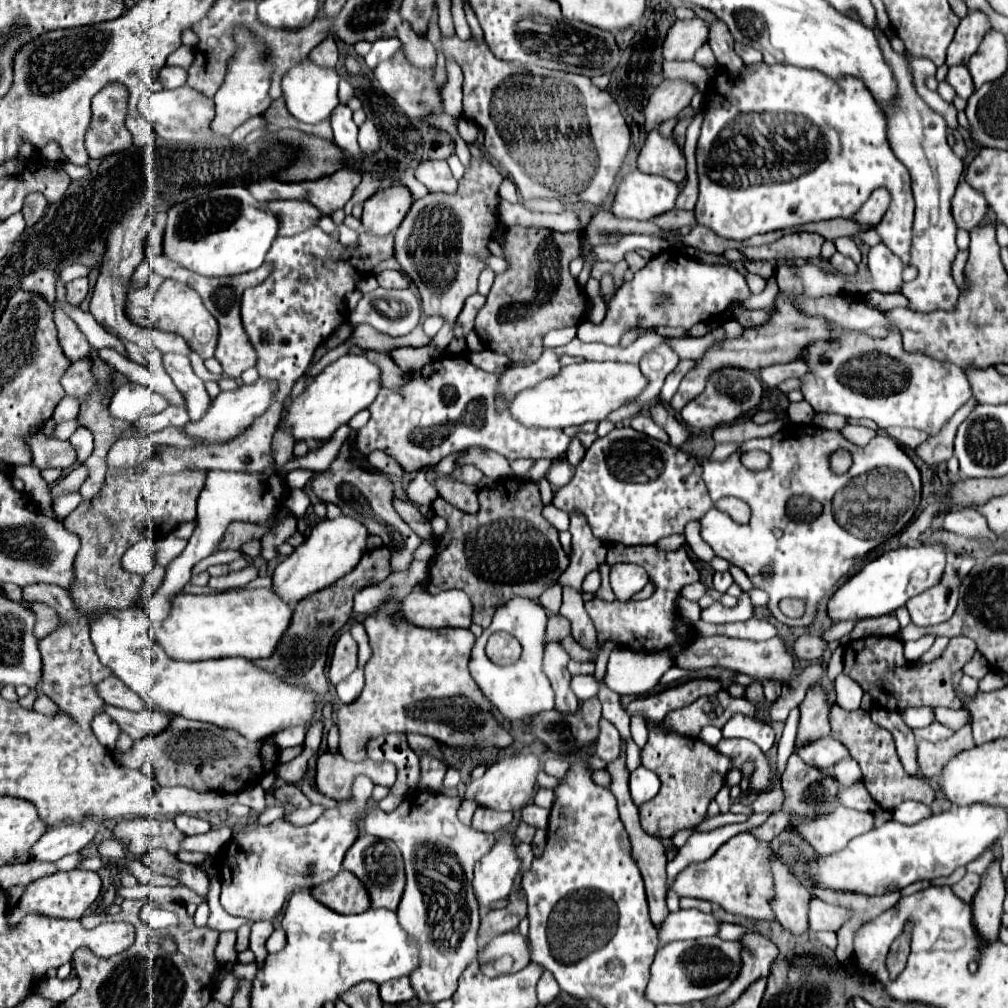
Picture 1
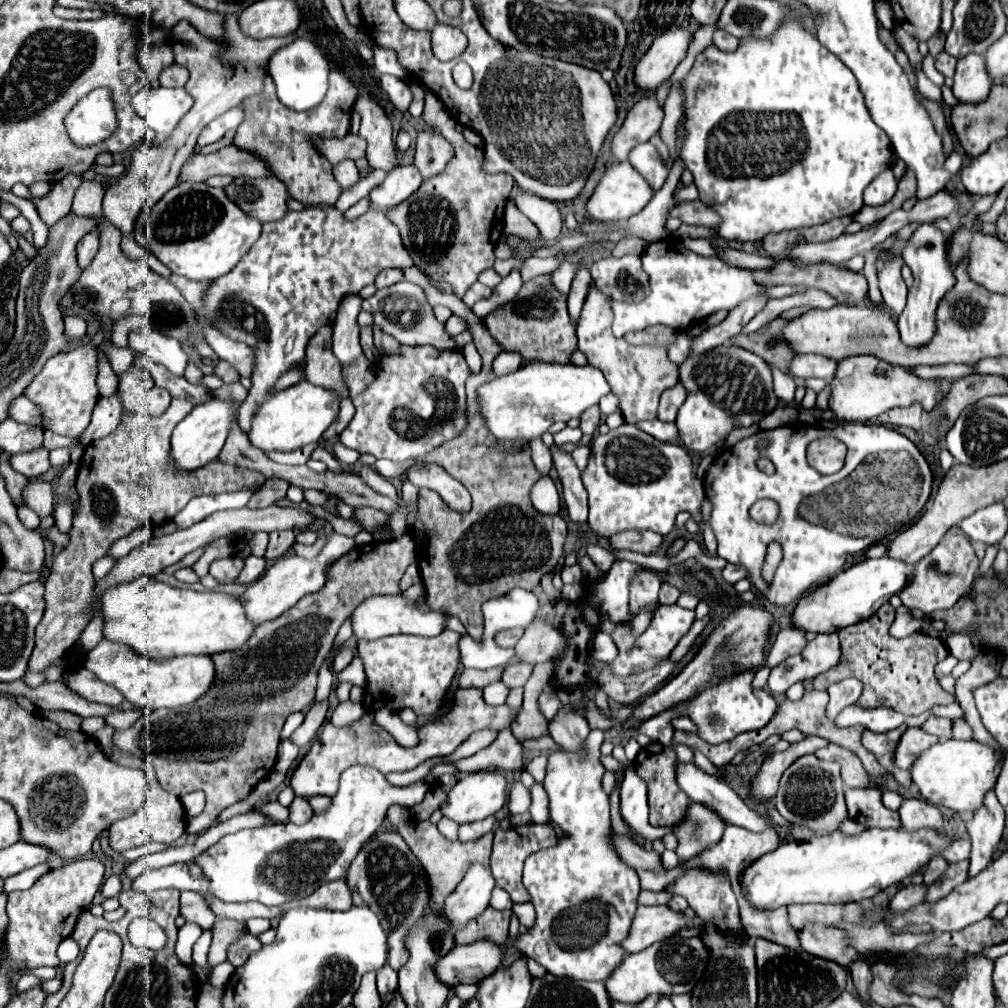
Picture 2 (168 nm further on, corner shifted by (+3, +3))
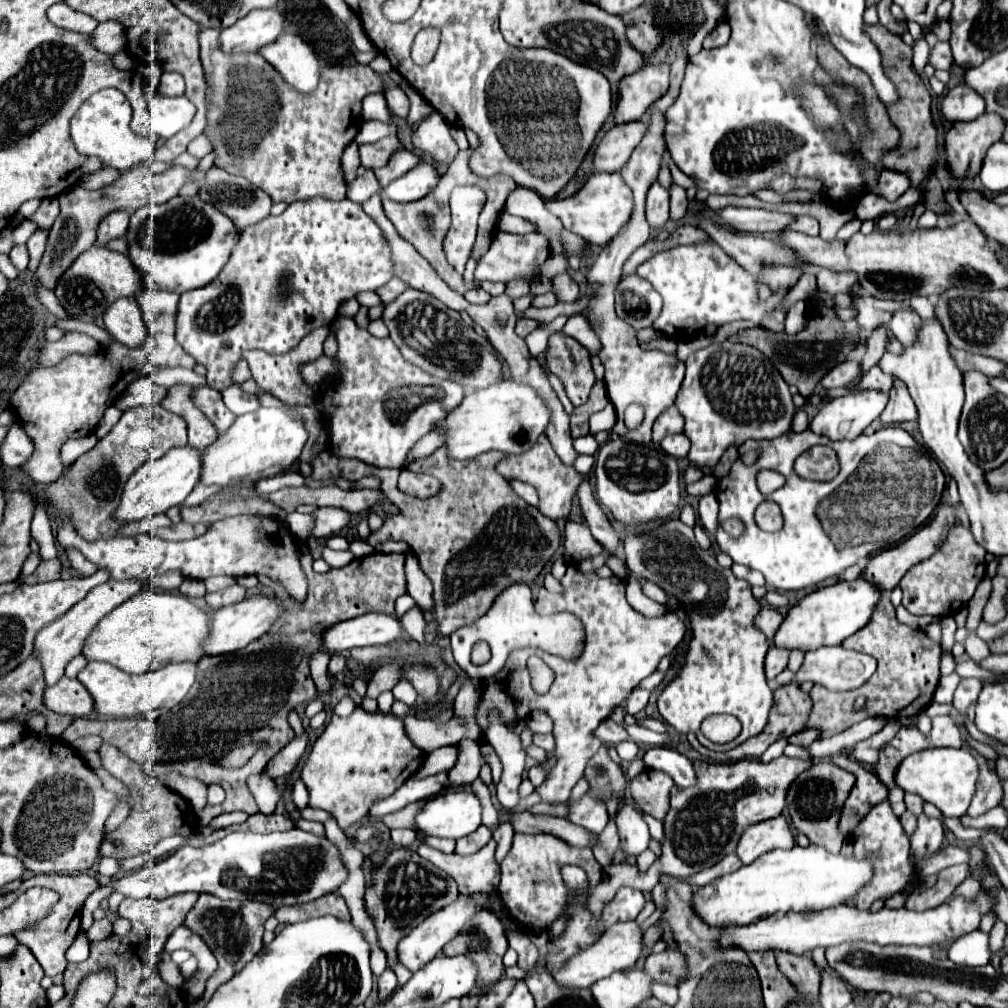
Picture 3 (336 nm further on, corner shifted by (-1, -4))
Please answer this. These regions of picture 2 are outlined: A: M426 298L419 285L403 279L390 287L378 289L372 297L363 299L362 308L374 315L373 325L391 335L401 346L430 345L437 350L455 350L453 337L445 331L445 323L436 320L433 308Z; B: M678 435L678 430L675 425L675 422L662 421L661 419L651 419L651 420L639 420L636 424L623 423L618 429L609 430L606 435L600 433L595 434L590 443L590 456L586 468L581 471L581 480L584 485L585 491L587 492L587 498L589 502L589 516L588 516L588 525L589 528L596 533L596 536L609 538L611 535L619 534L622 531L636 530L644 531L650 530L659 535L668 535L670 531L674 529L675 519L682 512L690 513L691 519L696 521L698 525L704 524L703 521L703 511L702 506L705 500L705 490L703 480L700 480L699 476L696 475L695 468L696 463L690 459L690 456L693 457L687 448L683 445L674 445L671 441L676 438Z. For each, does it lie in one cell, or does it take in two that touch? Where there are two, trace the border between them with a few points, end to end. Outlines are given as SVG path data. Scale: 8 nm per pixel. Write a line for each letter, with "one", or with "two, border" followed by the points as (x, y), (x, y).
A: one
B: two, border (634, 424), (655, 438), (670, 442)

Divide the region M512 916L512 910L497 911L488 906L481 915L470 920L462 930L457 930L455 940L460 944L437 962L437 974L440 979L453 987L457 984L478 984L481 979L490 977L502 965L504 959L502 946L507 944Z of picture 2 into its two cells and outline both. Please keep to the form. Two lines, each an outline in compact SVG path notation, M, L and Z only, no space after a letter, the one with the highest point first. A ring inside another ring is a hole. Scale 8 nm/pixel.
M488 906L481 915L470 920L462 930L455 932L455 940L460 944L470 944L473 941L490 939L497 945L506 946L512 916L512 910L497 911Z
M481 939L470 944L458 944L451 953L446 954L437 962L437 974L451 987L457 984L478 984L481 979L487 979L499 969L502 959L504 959L502 946L490 939Z

